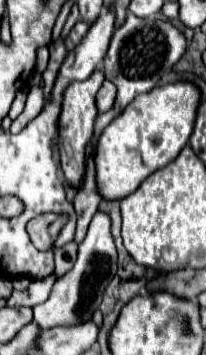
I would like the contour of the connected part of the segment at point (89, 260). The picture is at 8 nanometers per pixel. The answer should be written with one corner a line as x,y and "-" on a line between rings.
98,211
88,227
86,239
78,247
78,259
74,267
66,275
56,279
52,293
44,303
32,307
34,321
44,329
52,329
56,325
74,325
92,319
92,313
100,307
102,293
110,283
110,279
114,277
114,273
116,273
116,247
110,235
110,217

